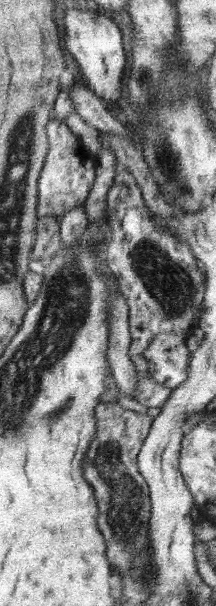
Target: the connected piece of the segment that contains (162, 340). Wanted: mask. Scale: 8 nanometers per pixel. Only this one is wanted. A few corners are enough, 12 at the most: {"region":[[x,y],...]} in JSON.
{"region":[[197,327],[163,332],[145,357],[158,384],[175,389],[187,379],[186,338]]}

